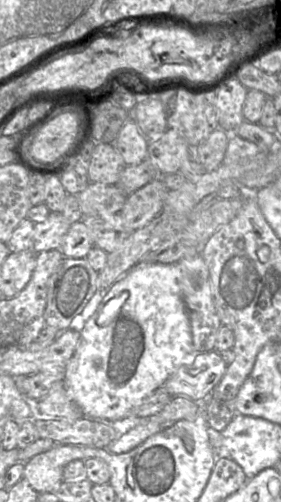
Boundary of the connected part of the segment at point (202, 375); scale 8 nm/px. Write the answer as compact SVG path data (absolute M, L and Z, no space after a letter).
M216 350L196 353L163 384L171 396L184 396L196 402L206 399L225 374L227 364Z

